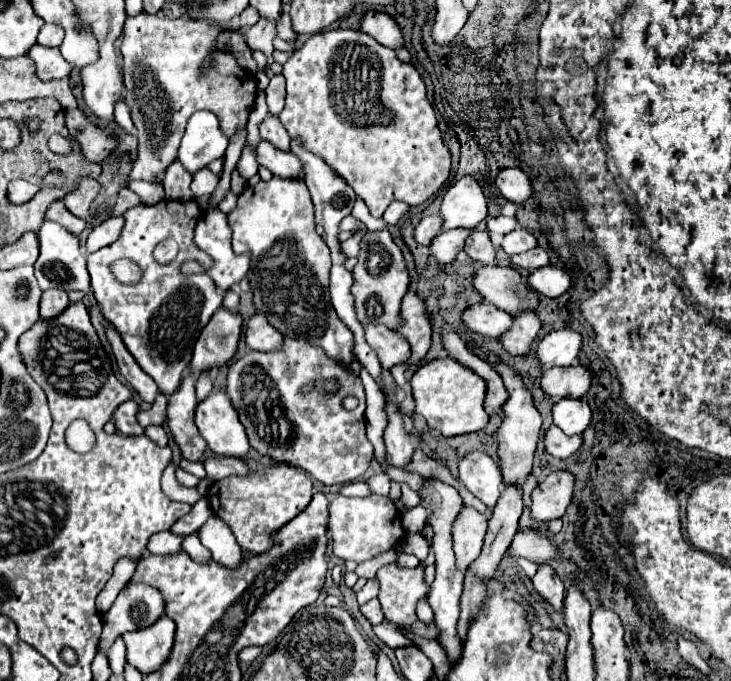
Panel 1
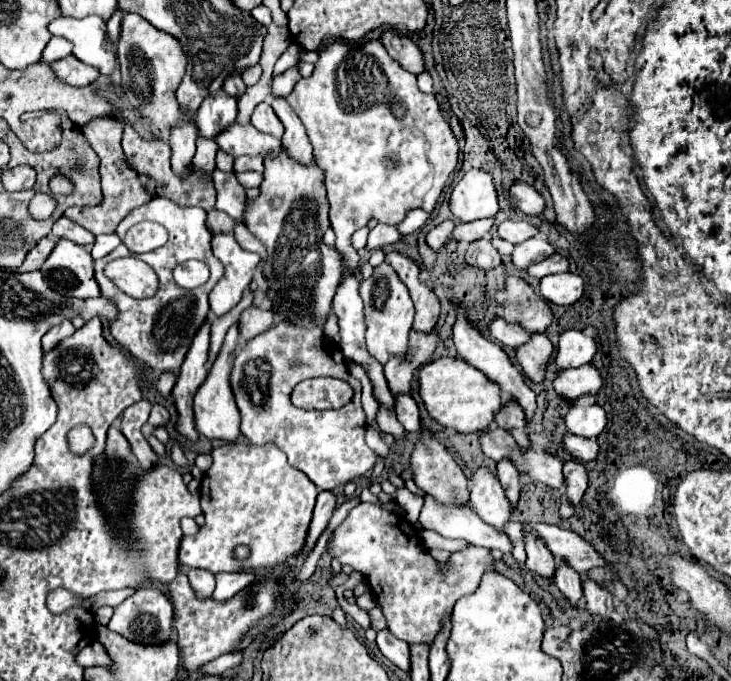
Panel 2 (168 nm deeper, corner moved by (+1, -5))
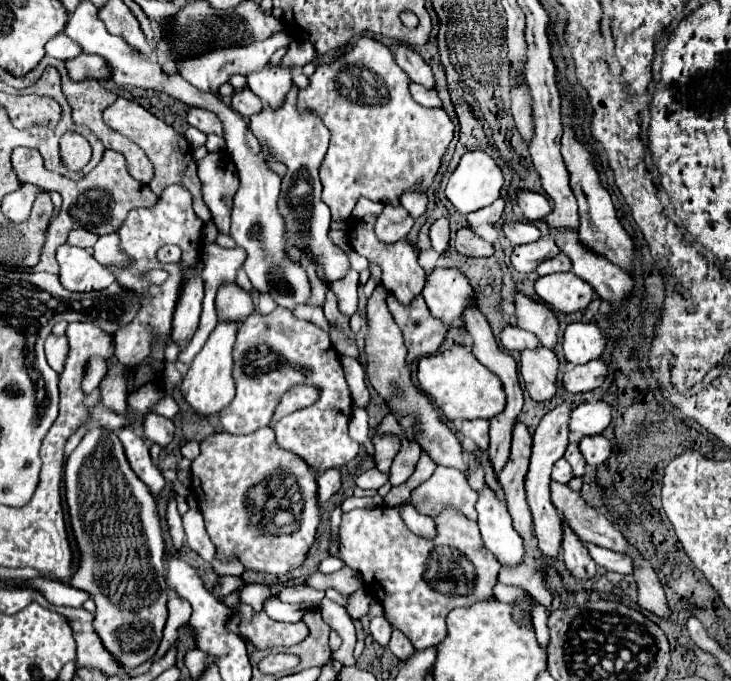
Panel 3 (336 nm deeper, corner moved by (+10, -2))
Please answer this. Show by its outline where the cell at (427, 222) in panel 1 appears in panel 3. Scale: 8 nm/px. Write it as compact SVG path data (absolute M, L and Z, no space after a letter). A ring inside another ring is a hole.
M440 218L430 226L430 240L432 240L432 248L436 252L444 252L448 242L450 242L450 228L448 228L448 220Z

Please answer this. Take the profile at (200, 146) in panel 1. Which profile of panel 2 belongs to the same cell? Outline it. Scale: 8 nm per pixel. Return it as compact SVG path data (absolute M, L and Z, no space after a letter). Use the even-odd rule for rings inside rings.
M225 91L213 93L213 97L207 97L207 101L199 107L195 125L197 135L203 139L215 139L219 133L223 133L229 125L233 125L237 117L237 99L229 97Z

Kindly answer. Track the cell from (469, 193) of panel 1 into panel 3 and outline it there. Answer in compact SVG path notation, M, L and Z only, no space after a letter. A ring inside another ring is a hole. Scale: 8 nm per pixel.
M472 150L460 158L458 168L452 172L448 186L446 186L446 196L456 206L458 212L470 214L474 210L480 210L480 208L492 204L494 200L498 200L502 184L504 184L504 174L502 174L500 166L496 164L496 160L482 150Z

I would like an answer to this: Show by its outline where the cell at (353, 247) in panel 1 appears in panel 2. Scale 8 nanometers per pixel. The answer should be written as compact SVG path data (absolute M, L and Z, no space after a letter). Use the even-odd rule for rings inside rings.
M379 223L375 229L371 229L371 233L369 233L369 237L367 237L365 249L367 249L367 251L373 251L373 249L383 247L383 245L387 245L387 243L399 241L399 237L401 237L401 233L397 231L397 227L381 225L381 223Z

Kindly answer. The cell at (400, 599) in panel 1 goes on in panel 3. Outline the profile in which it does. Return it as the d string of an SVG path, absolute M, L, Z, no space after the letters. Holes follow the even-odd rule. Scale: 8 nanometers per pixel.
M378 506L370 510L344 512L340 524L340 558L346 566L362 574L366 586L370 586L368 592L384 606L388 622L396 626L418 650L436 646L446 638L446 616L450 610L490 600L500 570L500 564L496 564L492 552L484 548L478 524L474 520L464 518L460 510L446 506L446 510L442 510L434 522L436 536L422 538L406 528L400 518L400 508Z

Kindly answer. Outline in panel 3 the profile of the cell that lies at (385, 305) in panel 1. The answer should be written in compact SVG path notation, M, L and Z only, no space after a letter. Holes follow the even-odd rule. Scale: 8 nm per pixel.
M378 286L372 296L368 298L366 314L368 314L368 334L366 334L366 354L368 354L368 378L374 390L388 402L390 410L396 414L406 414L412 416L414 422L414 432L416 440L420 446L432 456L436 464L442 466L452 466L462 472L468 470L468 464L464 462L464 450L460 446L460 440L452 430L440 420L438 408L432 404L432 400L420 392L420 388L410 380L410 368L406 364L406 346L402 340L402 332L392 320L392 314L386 306L386 296L388 290L384 286Z

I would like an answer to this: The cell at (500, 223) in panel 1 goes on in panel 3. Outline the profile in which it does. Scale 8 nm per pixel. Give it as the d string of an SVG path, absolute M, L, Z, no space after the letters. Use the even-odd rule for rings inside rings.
M508 222L504 224L502 228L504 236L514 244L514 246L520 246L520 244L528 244L528 242L536 242L540 240L540 230L532 224L532 222Z

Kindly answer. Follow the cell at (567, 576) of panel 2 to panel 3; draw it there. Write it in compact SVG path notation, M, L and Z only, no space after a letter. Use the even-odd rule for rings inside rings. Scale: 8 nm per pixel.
M564 402L560 406L556 406L554 410L550 410L540 426L534 432L534 446L532 446L532 460L530 460L530 470L526 474L526 496L528 496L528 504L532 510L532 518L534 518L534 532L536 532L536 540L538 546L542 550L544 556L556 560L560 554L560 534L562 534L562 516L558 514L558 510L552 506L550 502L550 472L556 460L560 460L564 456L564 450L568 446L568 436L570 436L570 412L572 412L572 404Z

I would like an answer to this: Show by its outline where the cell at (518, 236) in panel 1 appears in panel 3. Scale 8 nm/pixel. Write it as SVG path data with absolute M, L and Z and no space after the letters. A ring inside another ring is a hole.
M540 238L540 242L516 246L512 252L512 266L518 272L534 272L538 264L542 264L548 258L554 258L556 254L560 254L556 242L552 238Z

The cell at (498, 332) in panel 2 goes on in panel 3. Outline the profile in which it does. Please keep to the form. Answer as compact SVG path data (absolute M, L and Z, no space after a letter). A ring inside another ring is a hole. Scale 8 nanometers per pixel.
M506 326L500 334L500 342L506 350L516 350L516 352L534 350L540 346L540 340L534 334L528 334L526 330L516 326Z

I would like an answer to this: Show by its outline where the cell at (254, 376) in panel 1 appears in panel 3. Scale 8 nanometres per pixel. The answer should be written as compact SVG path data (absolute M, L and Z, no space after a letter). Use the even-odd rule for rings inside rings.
M276 308L262 316L250 314L240 322L238 338L234 344L234 380L236 396L220 412L220 420L230 434L250 434L258 428L270 426L282 448L292 450L304 458L316 472L328 468L342 468L358 456L360 444L348 436L348 420L352 414L352 398L344 380L340 356L332 350L328 334L308 320L298 320L290 310ZM304 384L320 390L312 406L300 408L290 416L274 422L274 410L290 388Z

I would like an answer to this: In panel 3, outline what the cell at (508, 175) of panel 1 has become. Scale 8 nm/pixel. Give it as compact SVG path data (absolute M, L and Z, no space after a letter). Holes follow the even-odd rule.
M524 190L518 194L518 204L524 212L526 220L542 220L552 212L552 202L544 194L536 194L530 190Z

